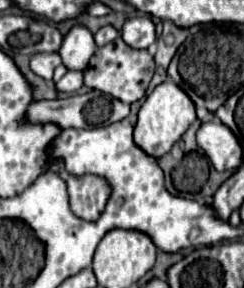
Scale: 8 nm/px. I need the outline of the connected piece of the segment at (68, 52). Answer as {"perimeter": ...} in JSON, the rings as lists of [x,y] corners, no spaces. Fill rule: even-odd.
{"perimeter":[[[75,25],[63,39],[59,55],[67,71],[85,71],[85,65],[89,63],[93,51],[95,51],[95,41],[91,31],[83,25]]]}

